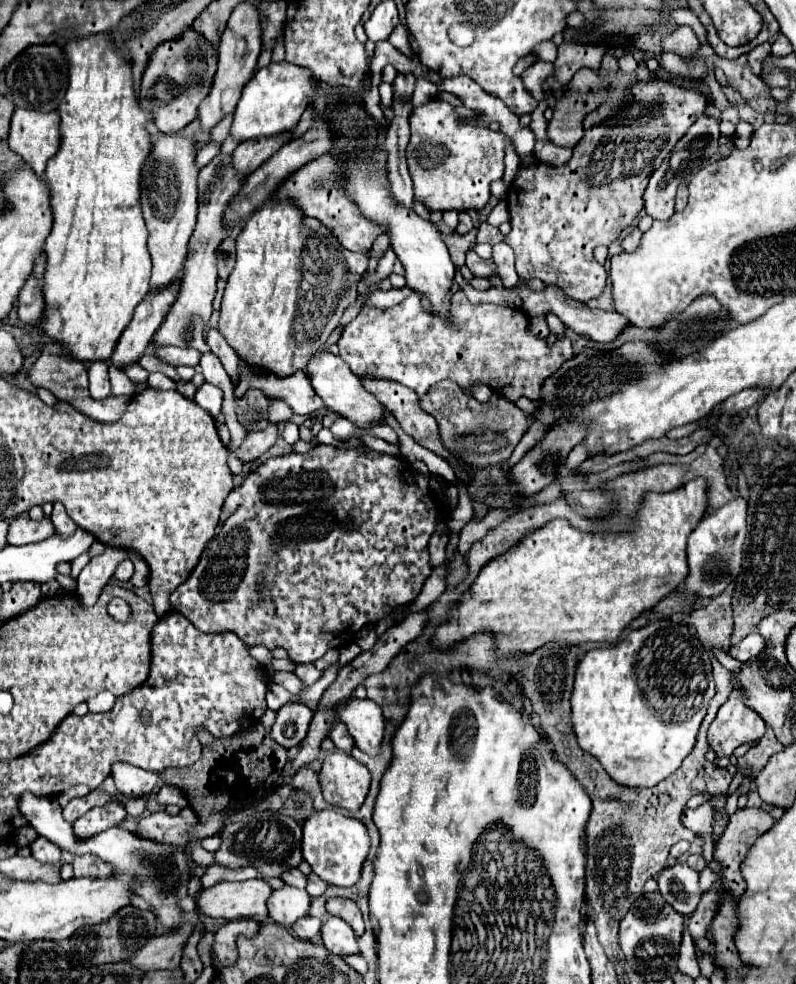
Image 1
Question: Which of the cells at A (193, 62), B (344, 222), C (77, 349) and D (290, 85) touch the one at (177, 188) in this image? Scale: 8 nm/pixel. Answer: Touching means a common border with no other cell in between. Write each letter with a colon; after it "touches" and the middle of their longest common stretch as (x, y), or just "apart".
A: touches (169, 133)
B: apart
C: touches (143, 215)
D: apart

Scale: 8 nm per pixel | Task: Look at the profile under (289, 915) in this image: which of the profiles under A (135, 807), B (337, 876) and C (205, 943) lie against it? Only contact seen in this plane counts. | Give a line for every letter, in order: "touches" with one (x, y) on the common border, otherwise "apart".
A: apart
B: apart
C: apart

